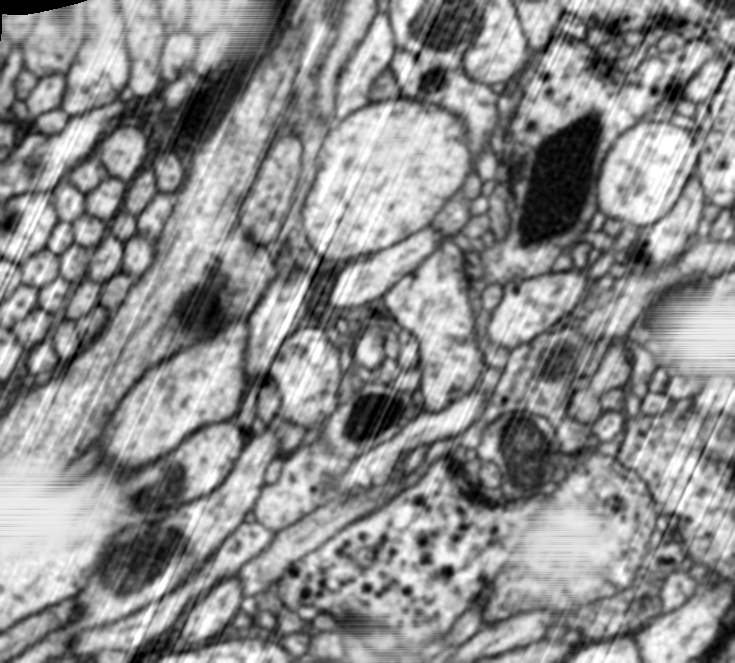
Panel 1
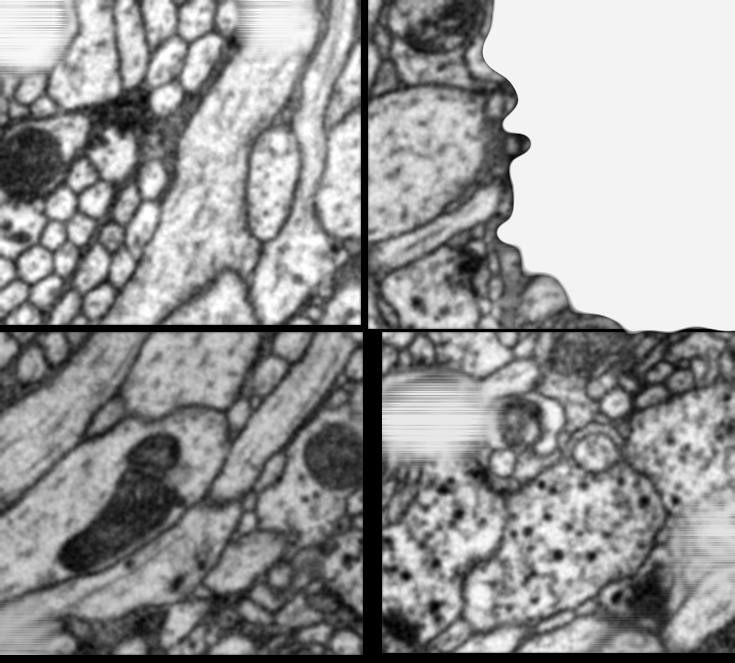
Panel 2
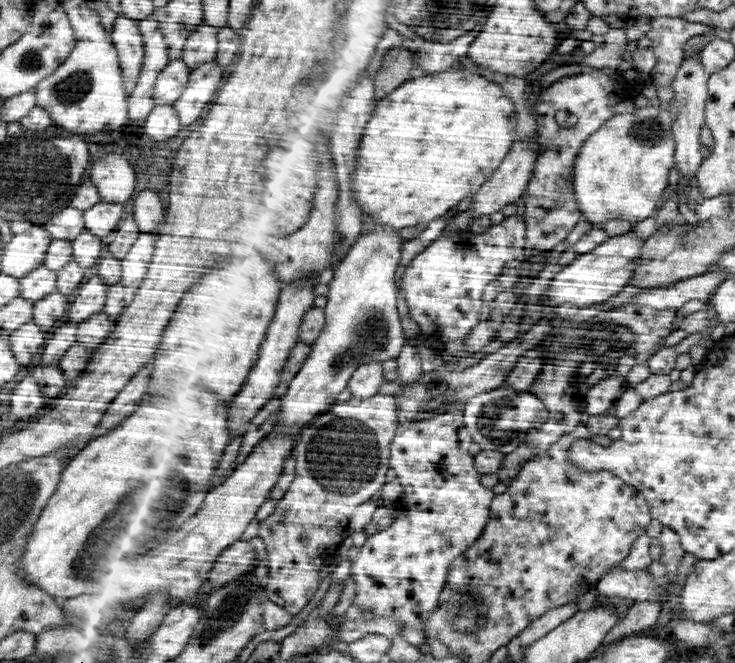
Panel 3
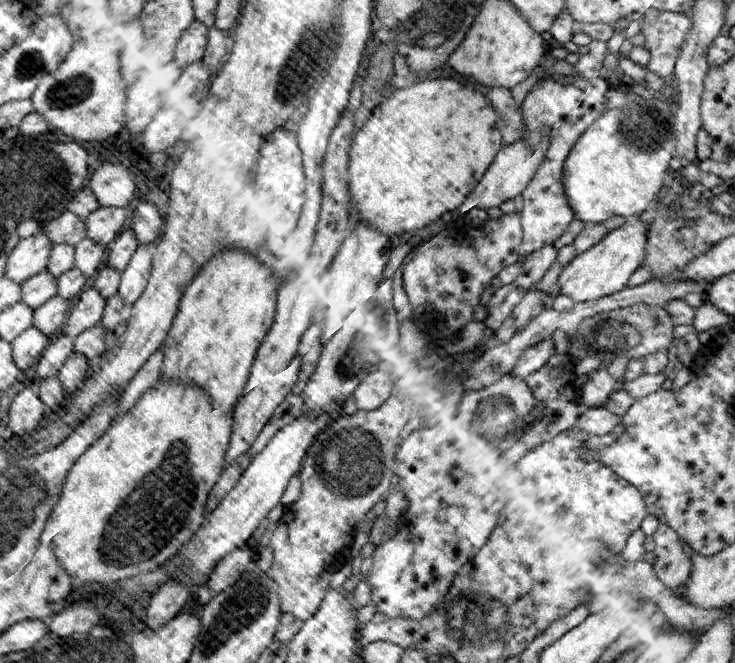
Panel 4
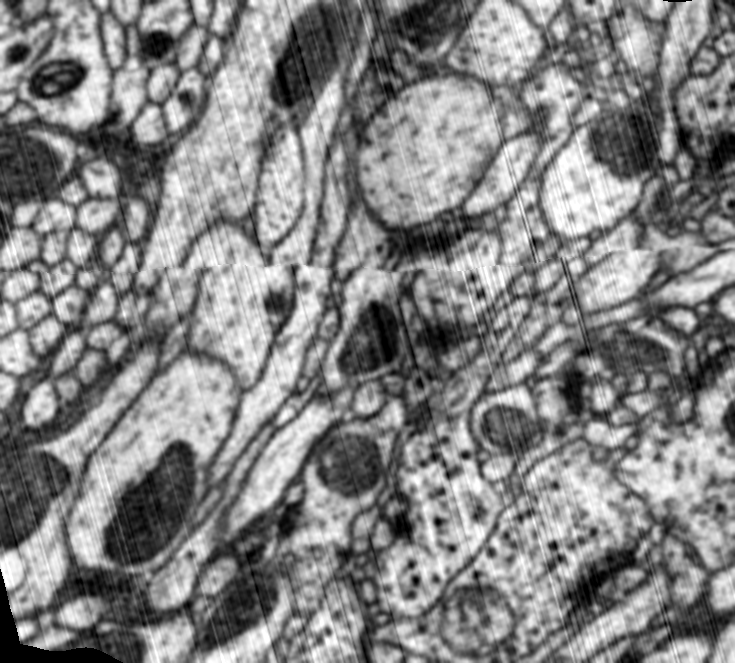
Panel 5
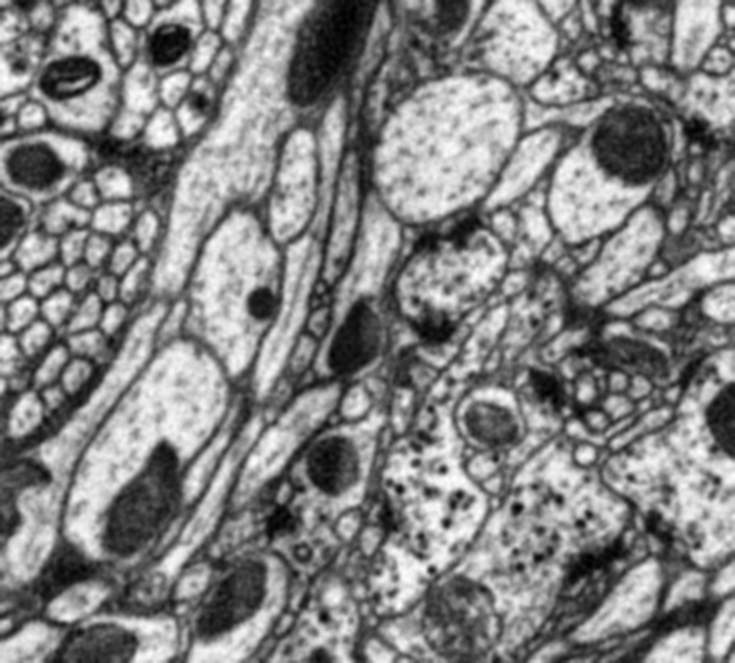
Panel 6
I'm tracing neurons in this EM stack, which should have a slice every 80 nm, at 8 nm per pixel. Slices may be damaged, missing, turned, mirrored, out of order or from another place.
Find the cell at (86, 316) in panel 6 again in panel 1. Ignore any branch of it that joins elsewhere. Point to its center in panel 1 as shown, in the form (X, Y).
(109, 257)

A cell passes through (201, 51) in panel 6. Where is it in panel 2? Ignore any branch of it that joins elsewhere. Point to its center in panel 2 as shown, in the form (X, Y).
(196, 17)

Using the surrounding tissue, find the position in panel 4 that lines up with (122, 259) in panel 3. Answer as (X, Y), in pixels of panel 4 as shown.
(123, 262)

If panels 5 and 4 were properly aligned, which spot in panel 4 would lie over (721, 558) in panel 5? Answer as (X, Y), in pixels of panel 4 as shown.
(711, 546)

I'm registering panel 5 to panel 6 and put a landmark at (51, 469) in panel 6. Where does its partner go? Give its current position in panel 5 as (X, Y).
(64, 469)

